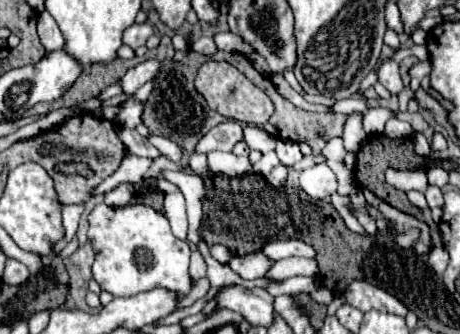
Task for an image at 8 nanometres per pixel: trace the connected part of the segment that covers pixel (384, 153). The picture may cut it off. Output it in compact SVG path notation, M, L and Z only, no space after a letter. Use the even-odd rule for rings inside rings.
M375 134L375 136L367 136L365 140L363 140L363 144L361 144L361 150L357 152L357 166L355 166L355 178L357 180L371 180L371 184L367 186L367 182L361 182L361 188L371 188L371 192L377 196L377 198L381 198L381 200L385 200L387 204L391 204L391 206L395 206L397 210L401 210L401 212L405 212L405 214L411 214L411 216L415 216L417 220L427 220L427 224L429 224L429 228L431 228L431 246L435 246L435 244L439 244L441 242L441 234L439 234L439 226L431 220L431 216L427 216L427 214L413 214L413 206L411 204L407 204L407 200L403 198L403 192L399 192L397 188L393 188L393 186L389 186L387 182L385 182L385 170L387 168L395 168L395 170L413 170L413 168L427 168L427 160L421 164L423 160L421 158L417 158L415 154L413 154L413 142L409 140L409 138L399 138L399 140L389 140L389 138L385 138L385 136L381 136L381 134ZM397 196L401 196L403 198L403 202L405 204L397 204Z

